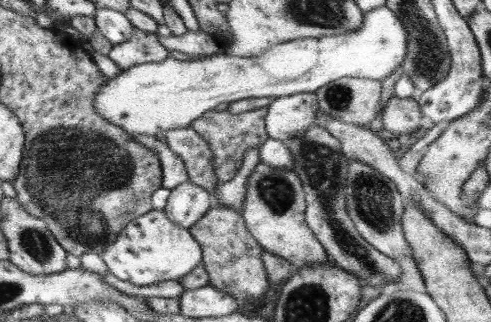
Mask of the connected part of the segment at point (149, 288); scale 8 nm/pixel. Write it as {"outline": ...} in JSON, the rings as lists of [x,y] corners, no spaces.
{"outline":[[[110,272],[102,277],[104,282],[118,289],[120,292],[136,297],[175,298],[180,296],[185,290],[183,285],[180,285],[177,280],[172,279],[152,283],[152,285],[139,286],[132,285],[130,281],[122,281],[122,279],[118,279],[116,275],[112,275]]]}

